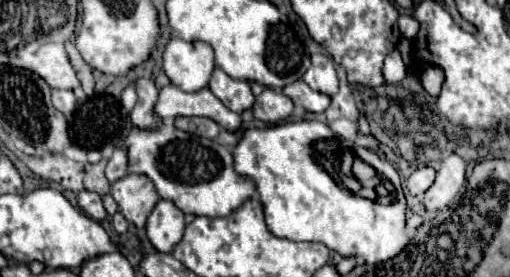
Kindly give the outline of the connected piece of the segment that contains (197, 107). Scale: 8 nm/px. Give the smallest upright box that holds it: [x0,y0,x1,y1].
[154,84,240,130]

